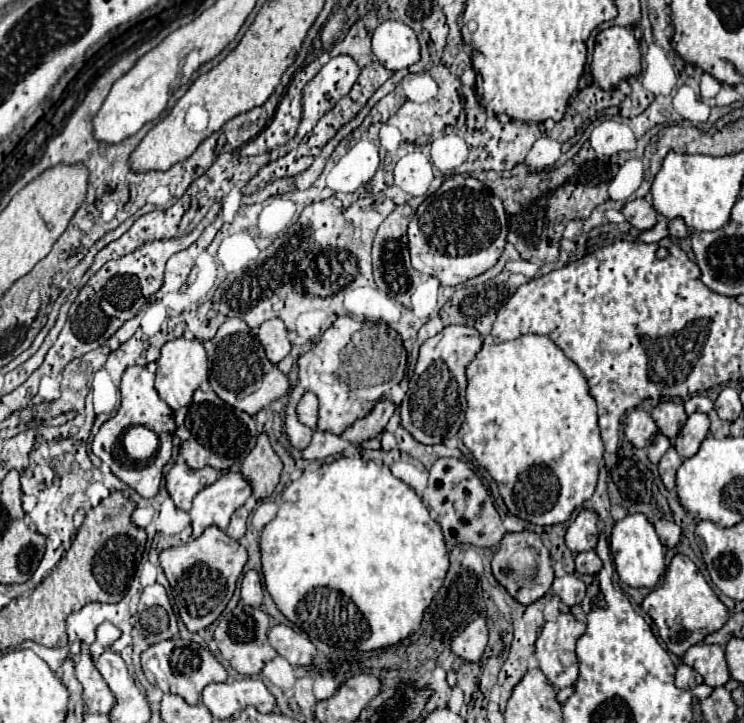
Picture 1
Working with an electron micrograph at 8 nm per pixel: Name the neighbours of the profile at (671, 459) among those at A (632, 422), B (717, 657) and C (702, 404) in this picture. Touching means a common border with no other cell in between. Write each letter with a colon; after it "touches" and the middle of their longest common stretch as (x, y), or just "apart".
A: apart
B: apart
C: apart

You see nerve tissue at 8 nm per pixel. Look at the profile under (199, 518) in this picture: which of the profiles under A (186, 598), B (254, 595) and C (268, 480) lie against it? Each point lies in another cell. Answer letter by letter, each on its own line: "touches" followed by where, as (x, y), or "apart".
A: touches (208, 527)
B: apart
C: touches (247, 481)

